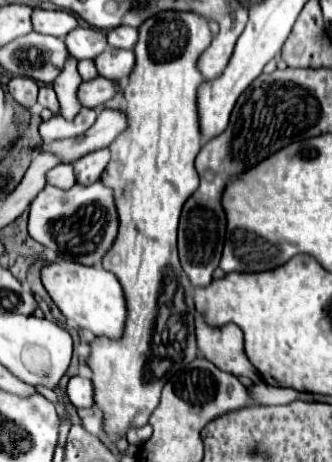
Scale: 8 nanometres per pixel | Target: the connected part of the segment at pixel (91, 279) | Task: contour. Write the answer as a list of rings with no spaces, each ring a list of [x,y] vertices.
[[[62,260],[42,268],[42,284],[60,312],[66,318],[72,318],[78,328],[90,330],[96,336],[108,336],[112,340],[124,334],[128,308],[122,284],[112,272],[104,270],[102,266],[82,266],[78,262]]]

